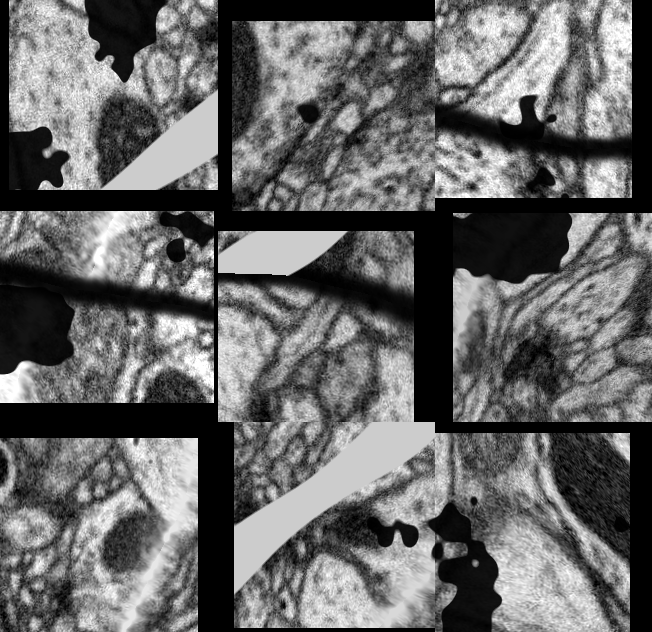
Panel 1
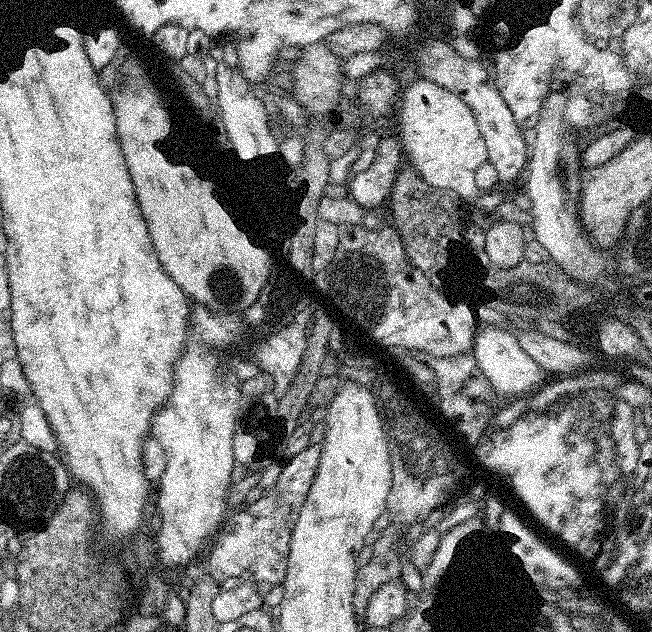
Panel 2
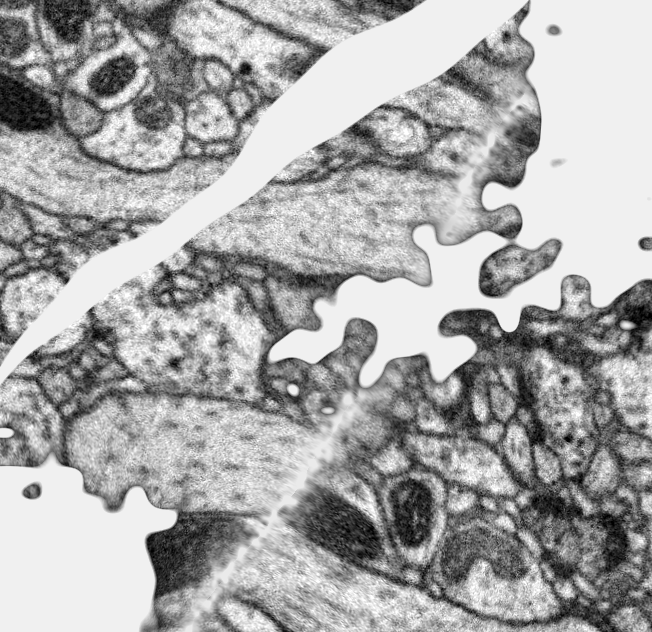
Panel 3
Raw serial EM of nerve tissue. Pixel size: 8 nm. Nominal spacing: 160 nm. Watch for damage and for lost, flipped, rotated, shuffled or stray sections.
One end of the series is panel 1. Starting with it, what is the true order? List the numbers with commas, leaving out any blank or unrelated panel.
1, 2, 3

